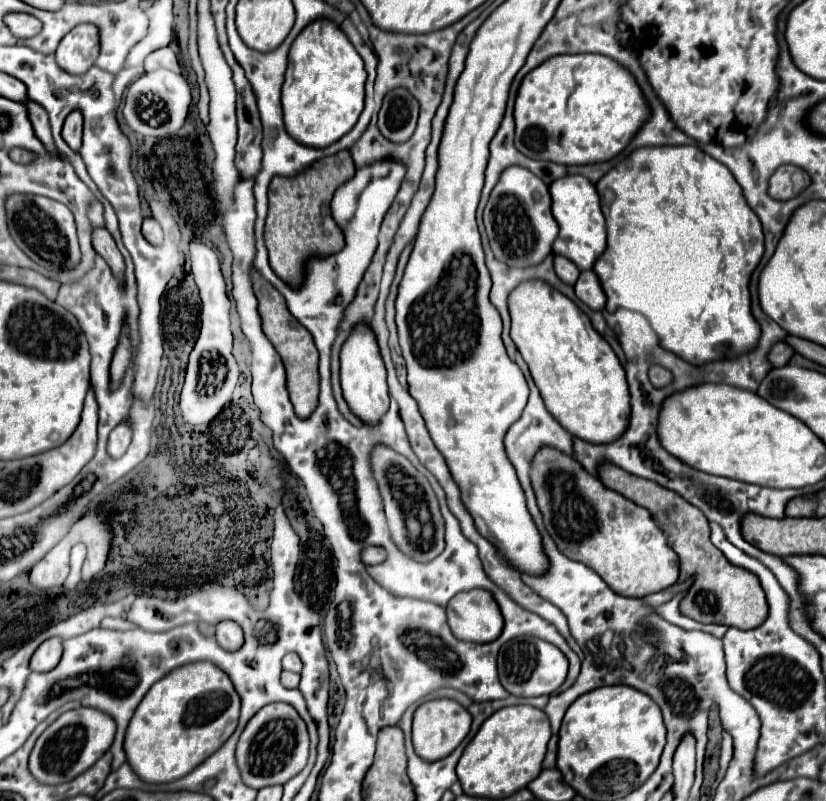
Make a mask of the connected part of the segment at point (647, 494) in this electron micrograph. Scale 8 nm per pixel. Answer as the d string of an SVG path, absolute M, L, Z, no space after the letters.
M602 461L598 465L598 477L606 489L612 489L626 499L634 501L640 507L646 507L652 515L652 519L662 527L664 533L668 533L668 545L676 551L680 557L680 579L678 583L690 579L694 575L694 581L680 601L680 613L700 621L700 623L720 623L726 627L736 629L754 629L760 623L764 623L768 615L768 605L764 591L760 587L760 581L754 573L732 565L720 549L716 549L710 543L710 527L704 513L690 505L686 499L682 499L678 493L664 489L662 485L656 485L654 481L636 477L620 469L618 465L610 461Z

